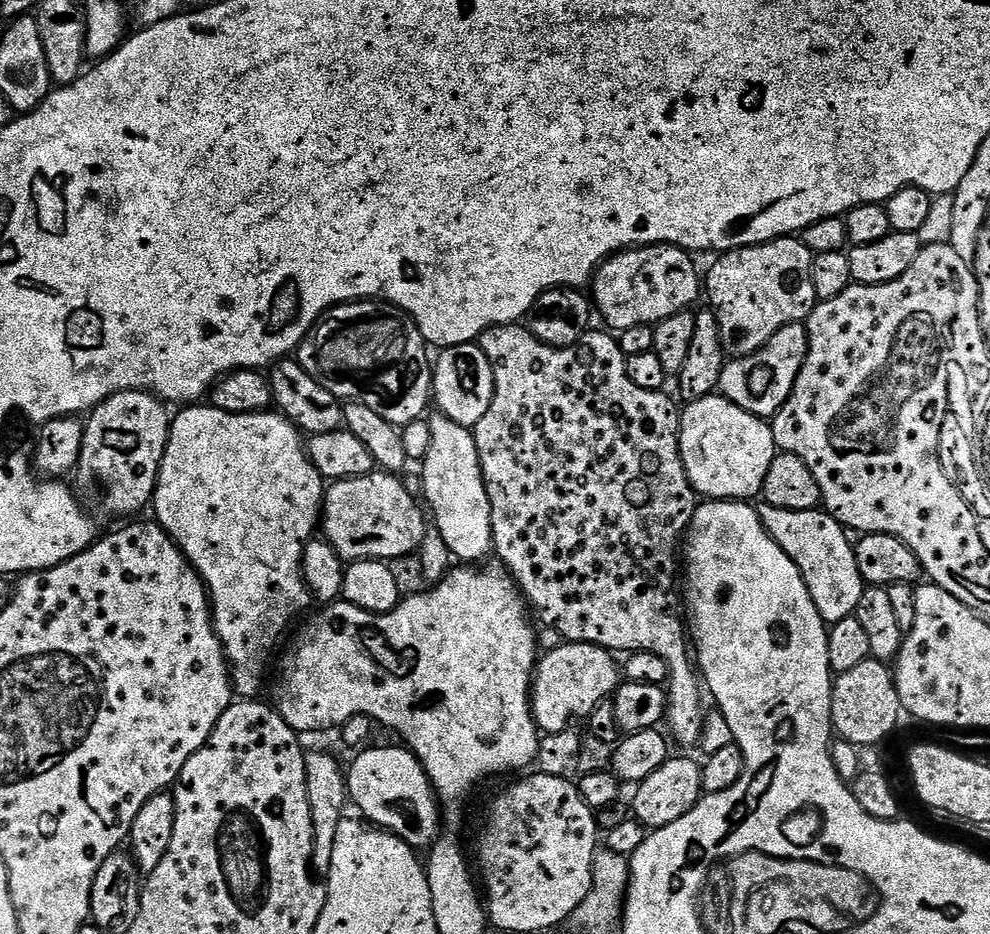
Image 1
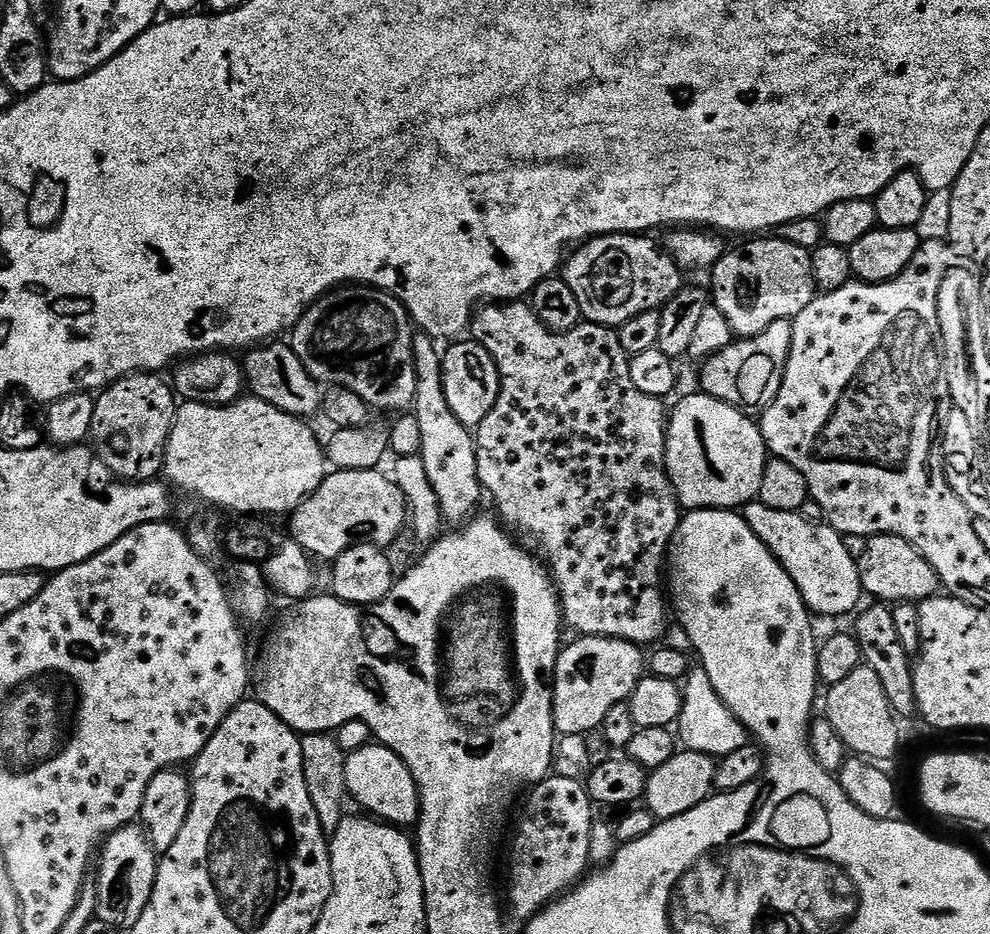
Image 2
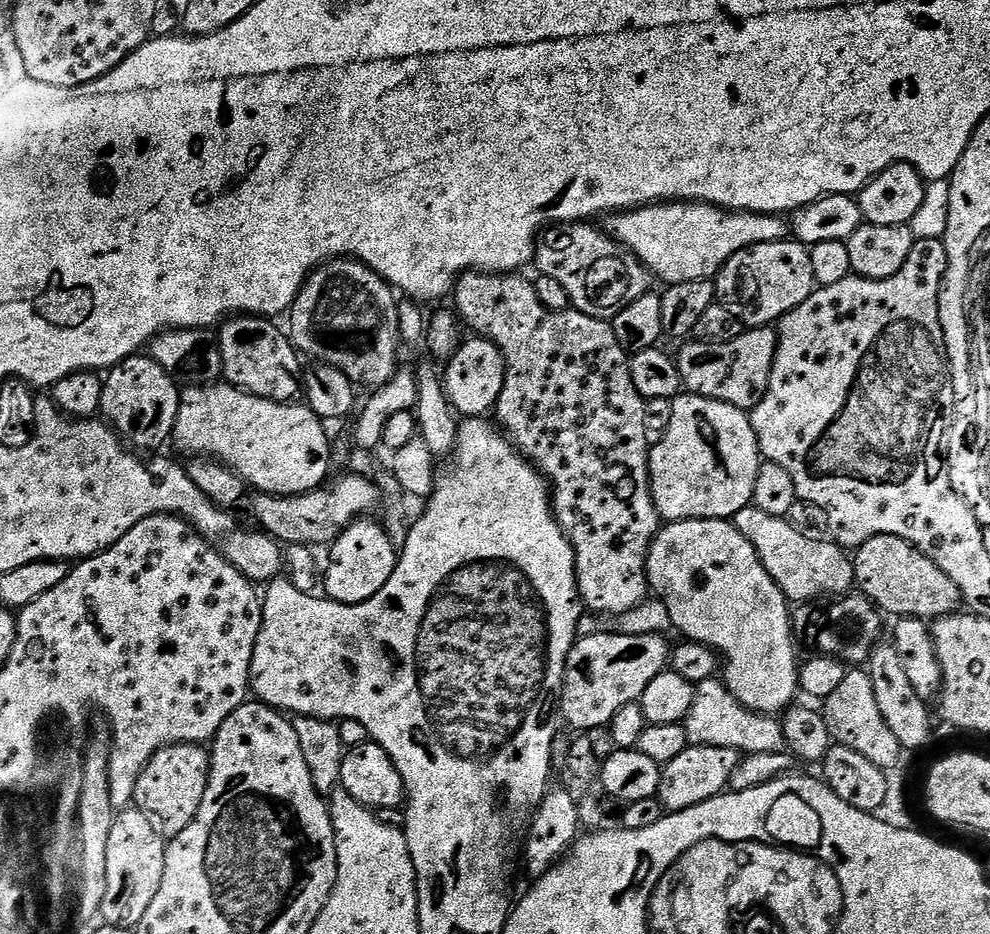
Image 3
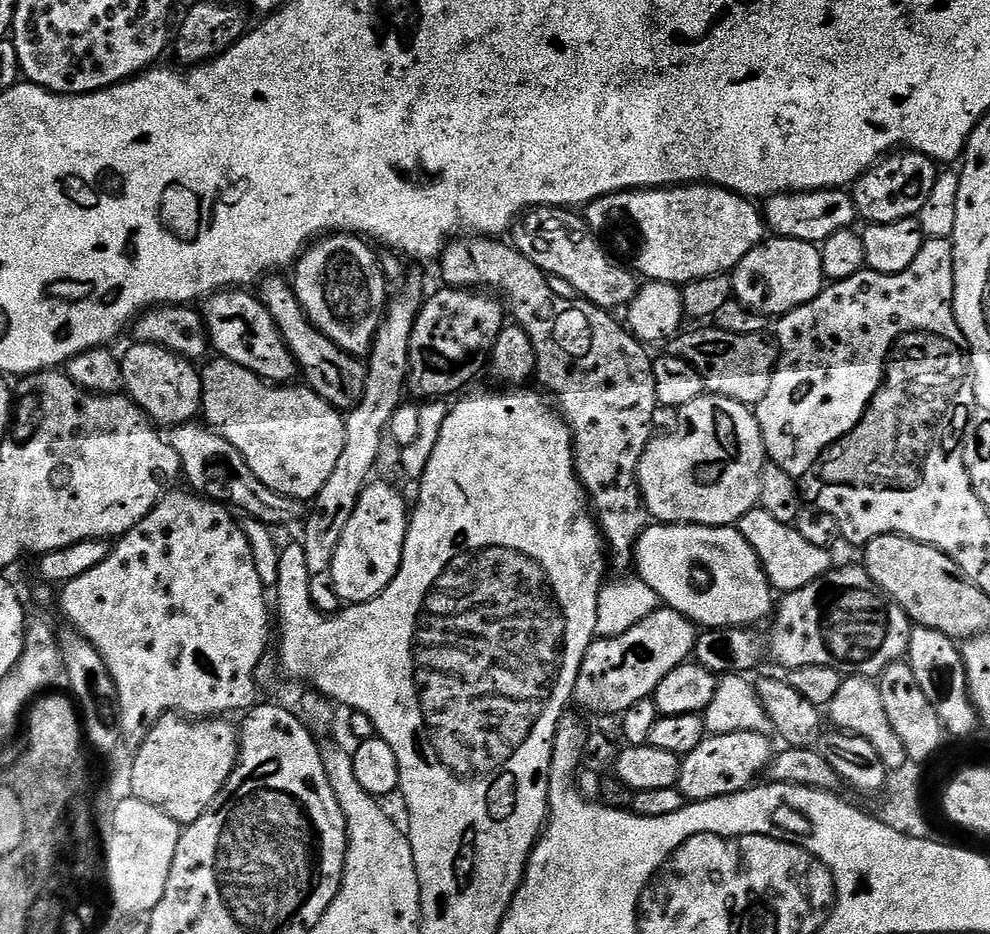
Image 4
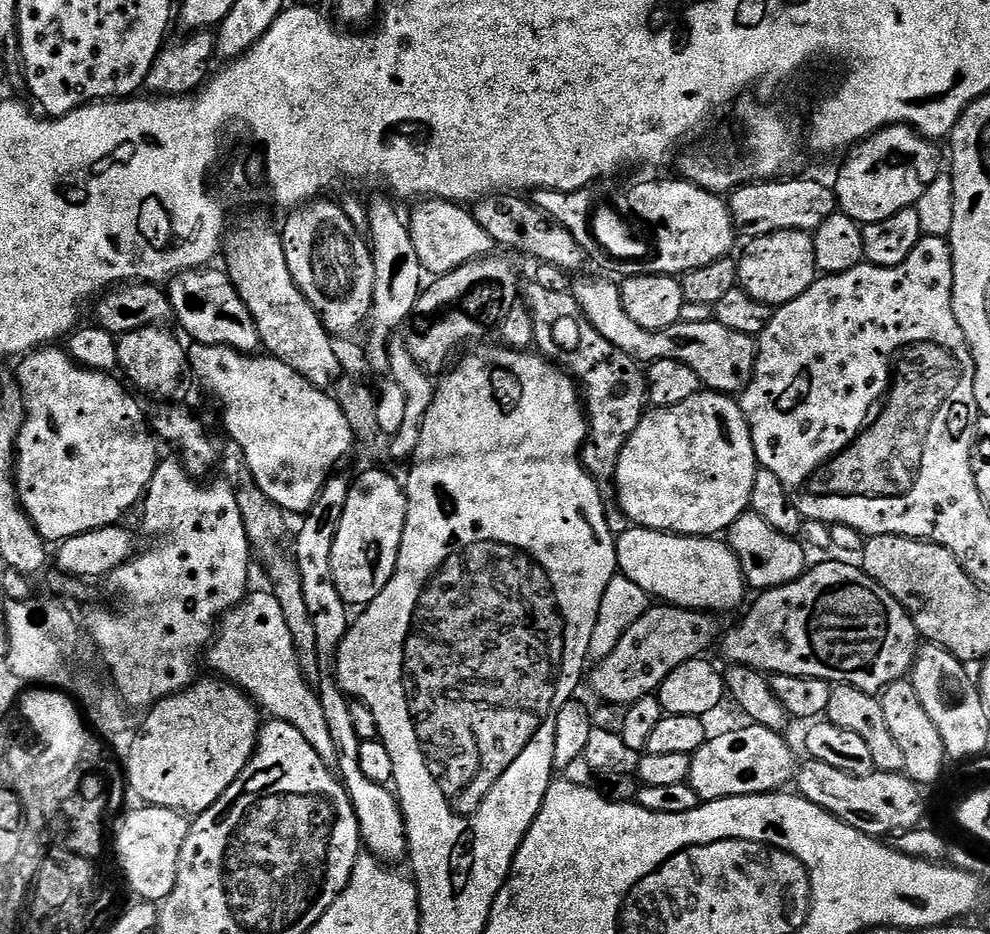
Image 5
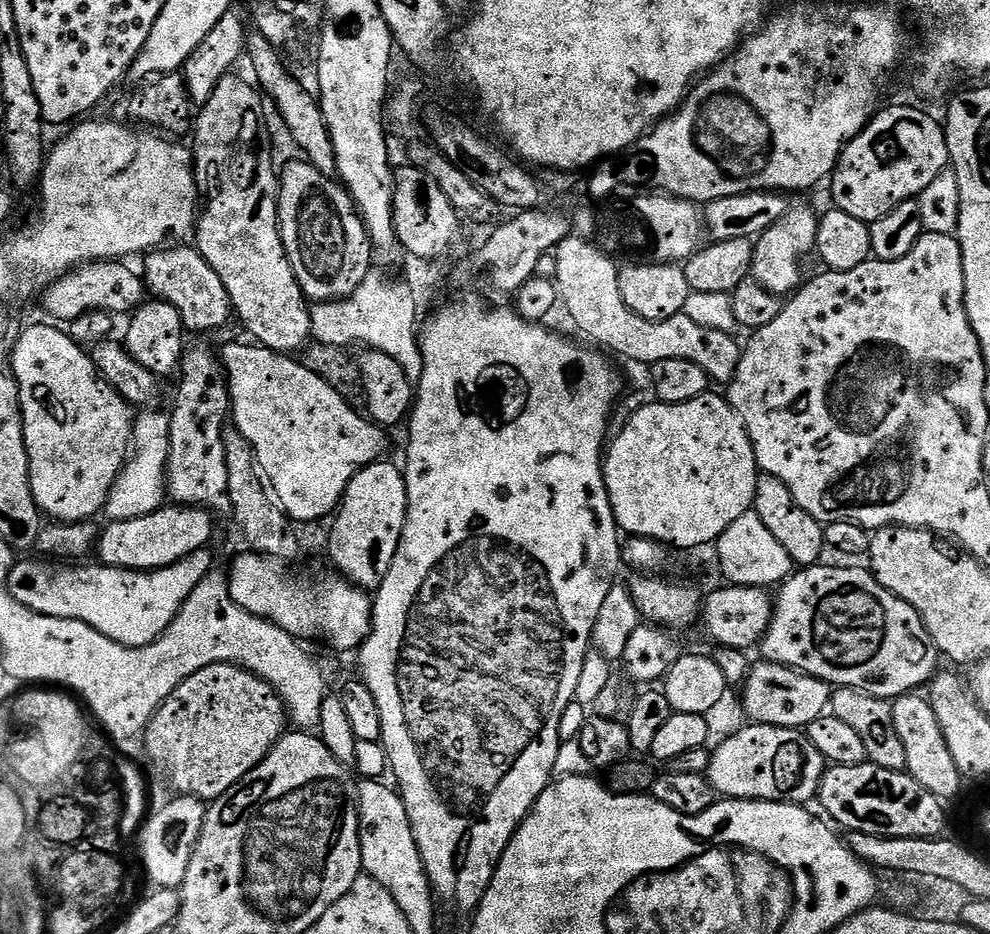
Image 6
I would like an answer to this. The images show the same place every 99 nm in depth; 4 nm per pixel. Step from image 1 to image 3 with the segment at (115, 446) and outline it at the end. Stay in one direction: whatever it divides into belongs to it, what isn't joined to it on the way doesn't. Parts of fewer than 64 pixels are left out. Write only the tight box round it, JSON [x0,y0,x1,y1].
[100,355,181,450]

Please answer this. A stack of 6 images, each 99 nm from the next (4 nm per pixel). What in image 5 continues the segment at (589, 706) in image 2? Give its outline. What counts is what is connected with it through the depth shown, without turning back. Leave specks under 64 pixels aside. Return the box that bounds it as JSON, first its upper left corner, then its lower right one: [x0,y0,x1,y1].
[592,606,718,705]

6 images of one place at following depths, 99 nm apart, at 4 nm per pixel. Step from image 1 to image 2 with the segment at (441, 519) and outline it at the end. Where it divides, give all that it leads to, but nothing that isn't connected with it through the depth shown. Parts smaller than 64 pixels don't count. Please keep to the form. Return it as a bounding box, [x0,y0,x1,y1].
[412,331,482,523]

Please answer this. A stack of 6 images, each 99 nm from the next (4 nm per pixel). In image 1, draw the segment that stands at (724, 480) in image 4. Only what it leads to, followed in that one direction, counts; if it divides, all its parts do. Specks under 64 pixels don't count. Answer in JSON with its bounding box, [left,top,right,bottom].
[680,394,778,502]

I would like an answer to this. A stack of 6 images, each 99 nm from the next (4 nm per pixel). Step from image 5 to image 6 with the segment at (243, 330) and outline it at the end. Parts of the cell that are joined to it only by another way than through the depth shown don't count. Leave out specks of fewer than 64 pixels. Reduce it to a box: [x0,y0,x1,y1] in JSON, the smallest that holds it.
[142,244,233,333]

